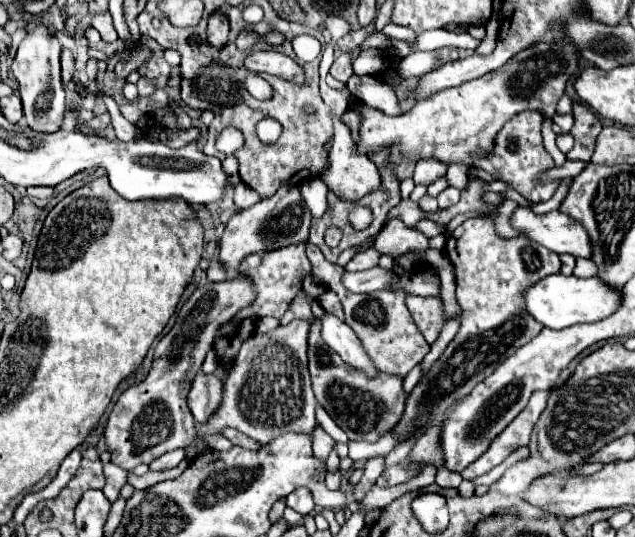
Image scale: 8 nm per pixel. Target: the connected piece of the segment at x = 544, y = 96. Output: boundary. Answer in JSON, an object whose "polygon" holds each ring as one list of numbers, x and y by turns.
{"polygon":[[536,43,518,55,510,59,506,65,502,65,498,71,490,71,474,81,466,81,458,87,438,91,432,97,420,101,414,105,412,111,400,117,384,115,382,111,368,107,364,101,356,99,354,95,348,97,348,107,358,111,360,115,360,137,356,141,356,151,370,155,384,147,398,145,404,159,420,161,420,159,438,159,442,163,466,163,468,167,468,185,462,191,460,201,454,207,448,207,446,211,440,209,436,213,436,223,446,225,450,219,454,219,460,213,476,211,478,217,490,217,494,221,494,229,502,237,514,237,518,235,510,227,510,215,514,203,510,203,510,211,496,211,492,209,482,197,484,197,484,185,486,181,478,179,476,175,476,159,486,159,486,153,494,149,494,135,516,115,526,109,536,109,544,117,552,119,556,115,556,105,560,97,564,95,566,81,572,73,576,73,578,67,578,53,572,45,558,45,558,43]]}

